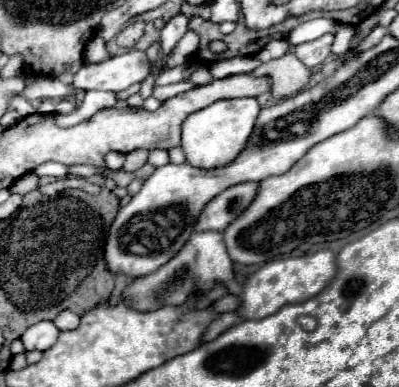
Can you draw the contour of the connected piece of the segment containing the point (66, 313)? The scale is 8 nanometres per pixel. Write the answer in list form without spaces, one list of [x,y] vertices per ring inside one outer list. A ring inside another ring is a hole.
[[[61,310],[53,322],[59,330],[75,330],[79,326],[79,316],[73,310]]]

